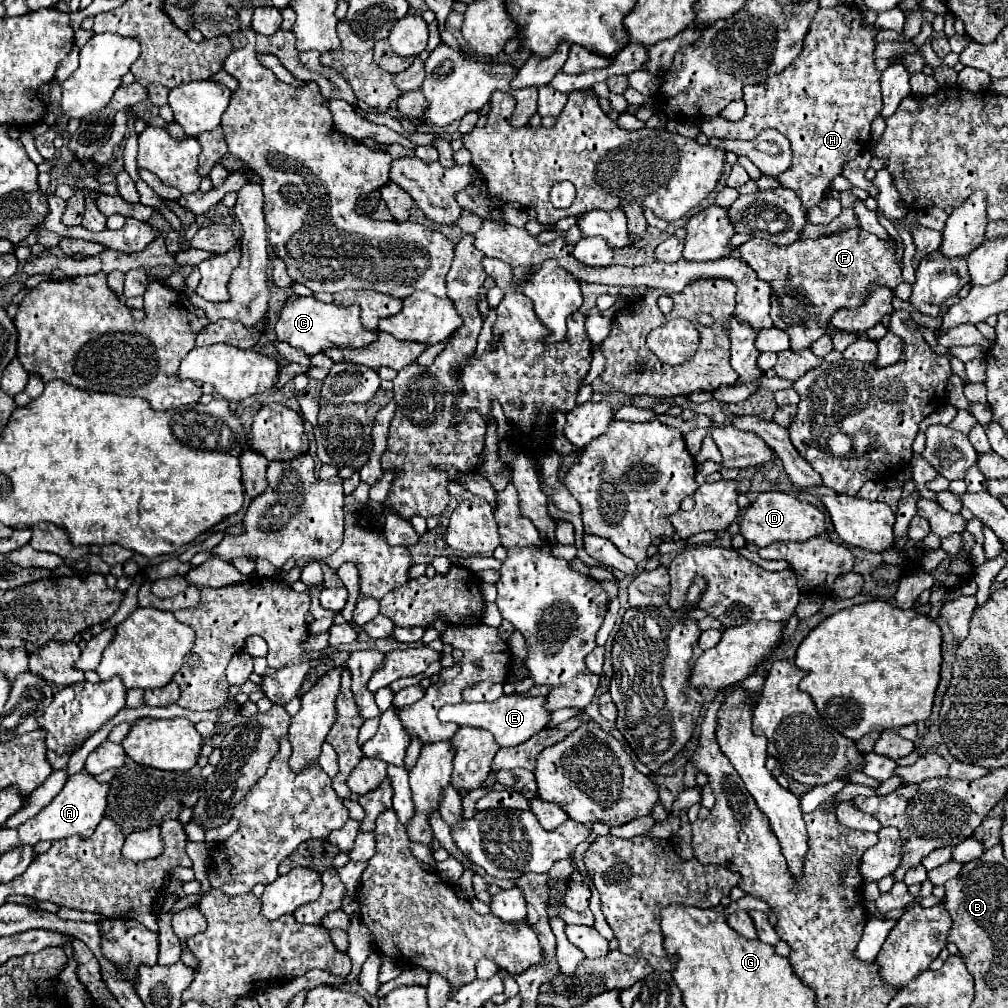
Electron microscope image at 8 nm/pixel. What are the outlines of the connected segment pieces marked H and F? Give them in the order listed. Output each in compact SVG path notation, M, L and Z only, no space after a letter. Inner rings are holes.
M855 2L839 4L835 8L819 8L809 32L803 38L803 50L795 58L787 70L767 78L767 82L759 86L745 86L743 88L743 100L745 100L745 116L739 122L727 122L721 116L707 118L701 124L701 132L709 138L713 136L727 136L735 140L753 140L761 130L775 128L781 134L785 134L791 142L793 150L793 166L791 170L783 172L777 180L791 188L803 202L803 206L809 210L817 206L835 176L841 174L841 168L845 162L853 160L857 154L865 152L871 144L871 122L881 112L881 86L879 76L881 72L875 68L875 34L877 30L869 24L865 24L863 12Z
M859 228L815 240L797 240L789 246L777 246L763 238L751 238L739 246L741 258L761 280L771 284L771 320L789 334L791 350L809 348L831 326L831 314L843 308L859 308L871 286L895 290L903 282L895 250L897 242L893 238L881 240Z

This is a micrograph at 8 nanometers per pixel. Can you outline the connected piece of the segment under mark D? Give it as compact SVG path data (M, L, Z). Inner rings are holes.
M763 492L757 496L757 502L753 502L743 514L741 514L741 534L747 542L753 542L757 546L767 546L777 540L785 542L805 542L813 536L819 536L827 530L825 516L819 508L815 508L809 502L803 502L791 494L785 492Z

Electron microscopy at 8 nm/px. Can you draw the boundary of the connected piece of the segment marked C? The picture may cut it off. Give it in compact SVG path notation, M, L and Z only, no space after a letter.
M289 298L289 302L285 304L275 324L275 334L277 334L277 340L289 342L291 346L301 348L309 356L315 356L329 348L365 348L371 342L375 342L375 338L379 336L379 330L375 332L365 330L361 324L359 310L361 308L355 304L341 308L335 304L319 302L317 298Z

